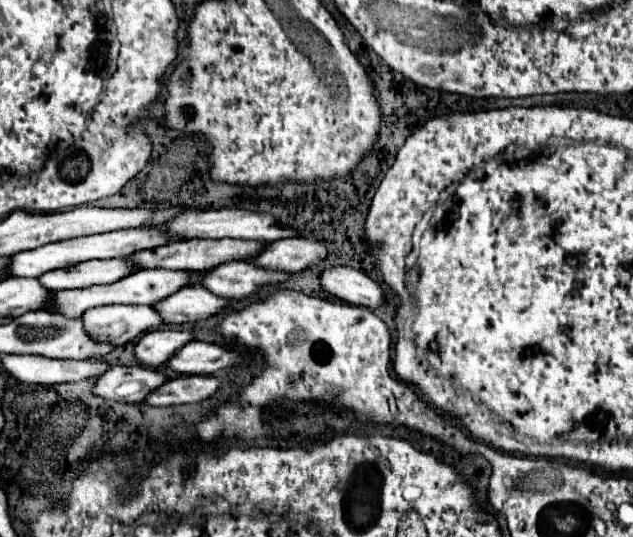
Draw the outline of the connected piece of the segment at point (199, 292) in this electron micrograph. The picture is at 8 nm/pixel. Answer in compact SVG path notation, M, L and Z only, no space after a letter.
M194 286L172 294L172 298L154 304L154 308L162 314L166 324L186 324L206 320L228 308L228 304L228 298L220 298L202 286Z

